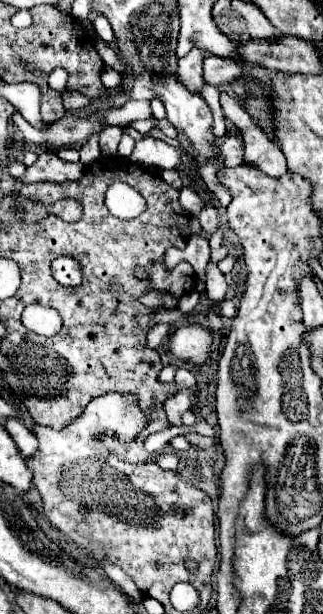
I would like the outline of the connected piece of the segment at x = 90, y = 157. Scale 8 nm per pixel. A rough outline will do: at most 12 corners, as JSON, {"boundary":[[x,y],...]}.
{"boundary":[[98,135],[80,149],[80,162],[92,165],[100,158]]}

